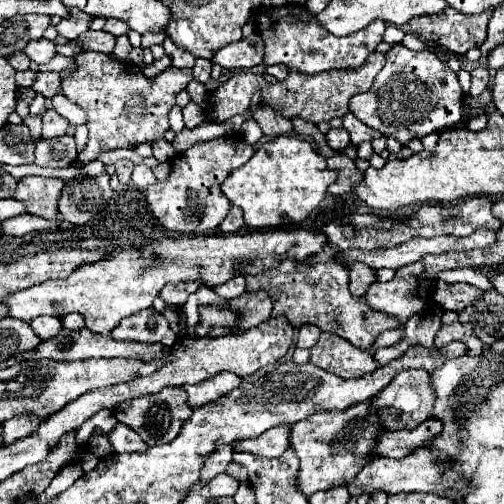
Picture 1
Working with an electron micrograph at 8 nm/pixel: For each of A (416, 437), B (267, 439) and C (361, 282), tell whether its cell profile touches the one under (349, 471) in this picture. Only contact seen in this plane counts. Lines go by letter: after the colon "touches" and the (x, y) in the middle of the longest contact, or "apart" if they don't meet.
A: touches (374, 443)
B: touches (289, 434)
C: apart

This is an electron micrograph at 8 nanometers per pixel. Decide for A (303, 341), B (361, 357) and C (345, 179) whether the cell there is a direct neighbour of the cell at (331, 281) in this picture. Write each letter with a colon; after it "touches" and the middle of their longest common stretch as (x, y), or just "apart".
A: touches (311, 324)
B: touches (344, 339)
C: apart

